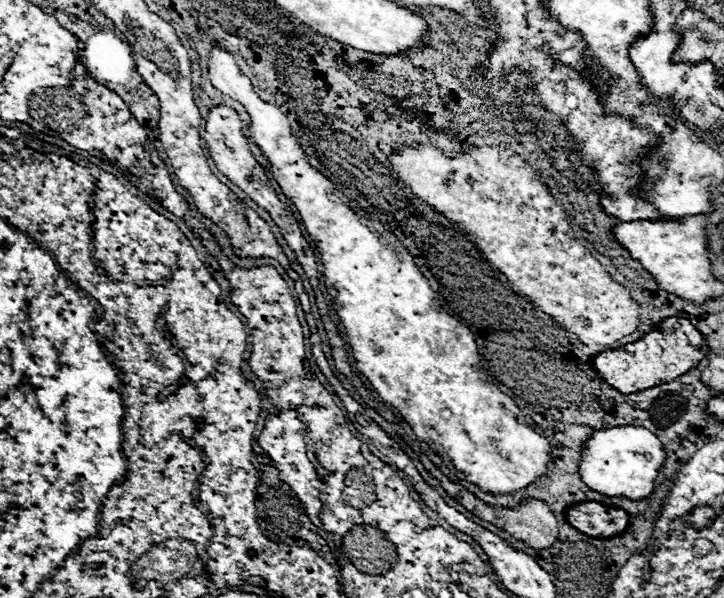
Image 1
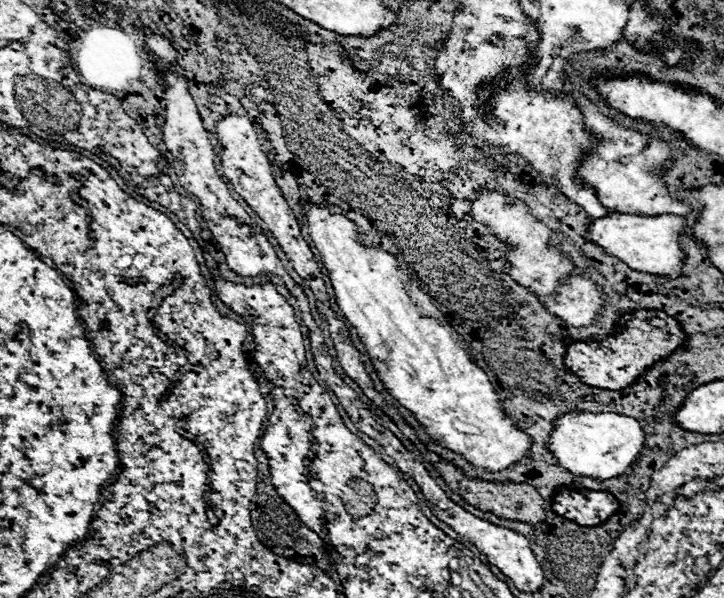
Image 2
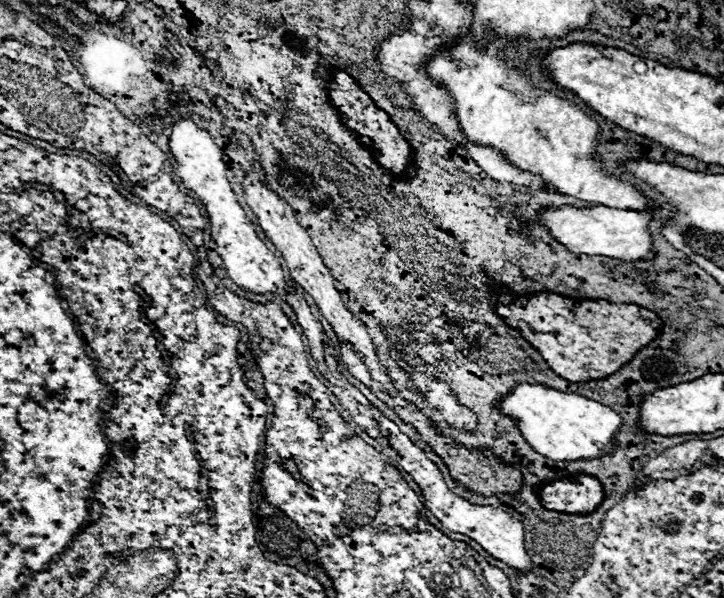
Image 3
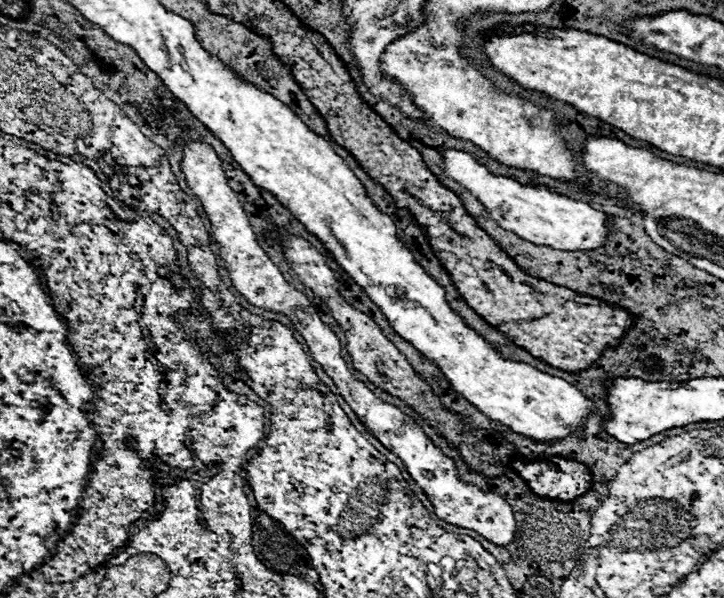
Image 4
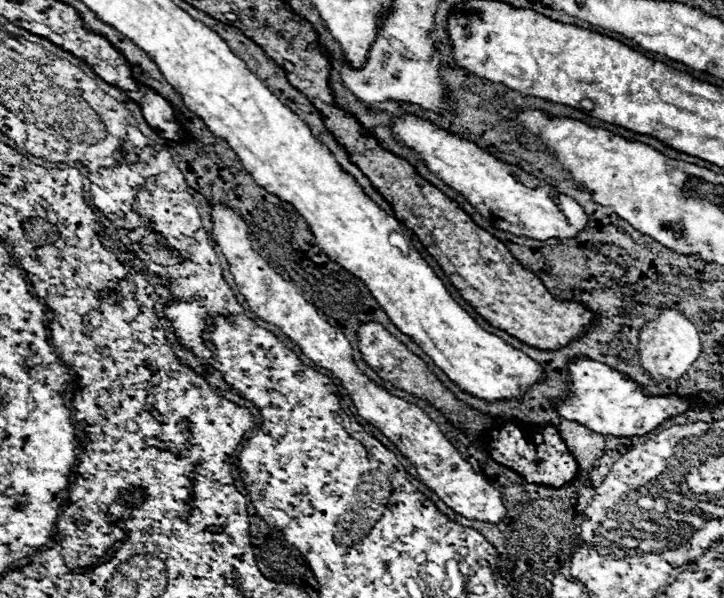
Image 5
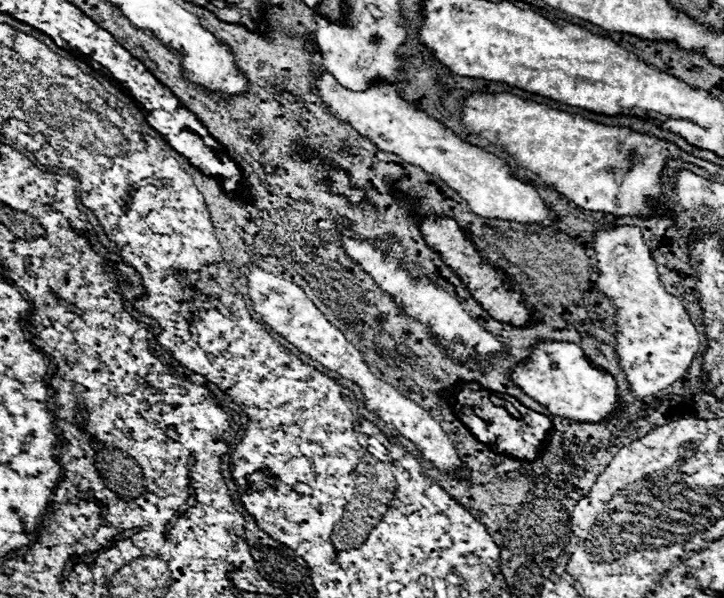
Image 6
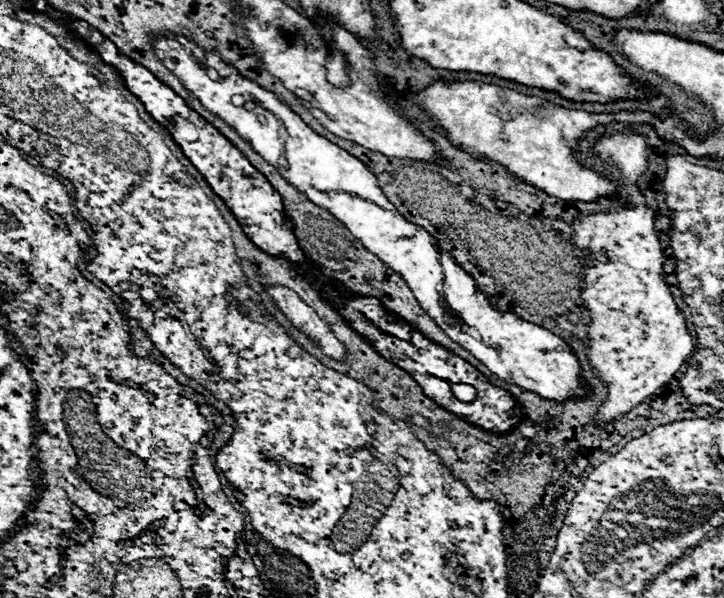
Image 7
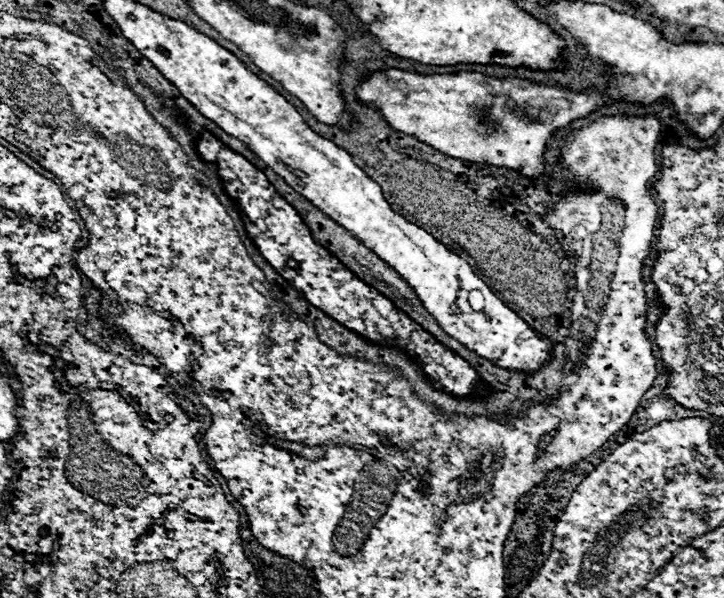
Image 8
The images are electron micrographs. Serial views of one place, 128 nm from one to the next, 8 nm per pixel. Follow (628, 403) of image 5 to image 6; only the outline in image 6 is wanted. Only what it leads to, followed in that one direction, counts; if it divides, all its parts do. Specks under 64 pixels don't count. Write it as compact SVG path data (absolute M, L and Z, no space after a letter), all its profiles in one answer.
M542 342L532 350L532 358L526 364L514 368L510 376L528 396L538 400L550 410L550 414L574 420L574 422L602 422L620 412L616 378L606 370L596 368L586 354L570 342Z

